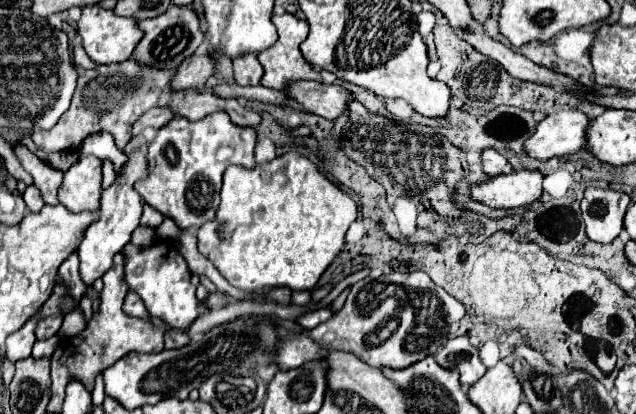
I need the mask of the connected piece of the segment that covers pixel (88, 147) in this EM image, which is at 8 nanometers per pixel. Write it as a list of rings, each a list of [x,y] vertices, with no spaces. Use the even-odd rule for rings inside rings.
[[[97,132],[97,134],[87,136],[81,146],[81,156],[85,156],[85,154],[95,154],[101,160],[109,158],[115,164],[117,172],[125,164],[125,152],[117,148],[117,144],[109,132]]]

